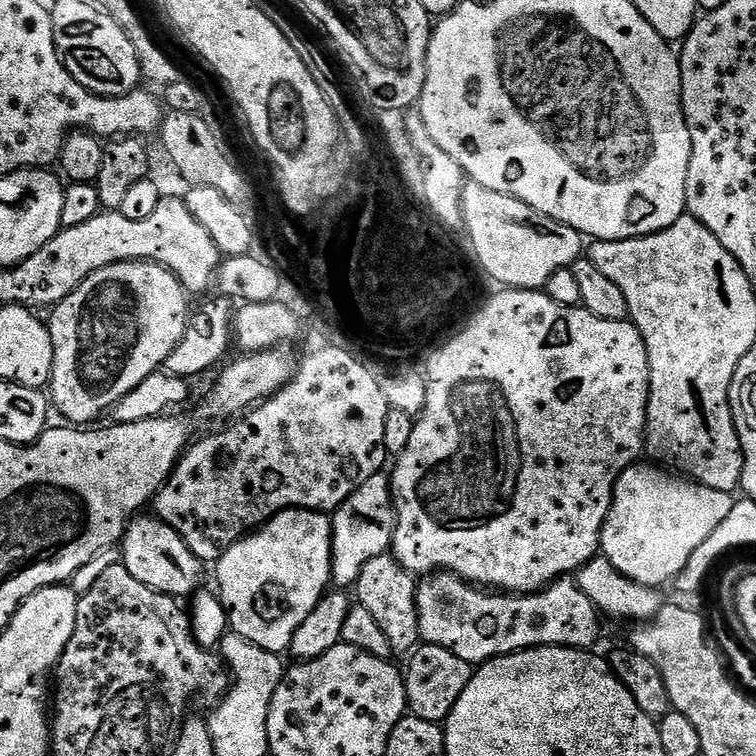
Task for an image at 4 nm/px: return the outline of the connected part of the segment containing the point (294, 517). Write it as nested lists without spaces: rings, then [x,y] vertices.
[[[289,508],[230,546],[214,568],[231,631],[262,650],[287,653],[298,626],[332,584],[332,521],[322,512]]]

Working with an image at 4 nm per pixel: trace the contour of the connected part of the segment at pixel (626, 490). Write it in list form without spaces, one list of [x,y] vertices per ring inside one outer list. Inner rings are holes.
[[[644,463],[633,464],[616,480],[600,547],[604,557],[626,578],[639,584],[661,586],[667,580],[675,581],[690,554],[722,526],[726,514],[730,514],[734,496]]]

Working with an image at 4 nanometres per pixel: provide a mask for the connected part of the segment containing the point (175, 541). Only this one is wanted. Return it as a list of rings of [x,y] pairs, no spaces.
[[[152,514],[144,515],[137,515],[124,530],[122,563],[126,570],[130,570],[138,582],[150,586],[155,592],[177,598],[191,597],[197,587],[195,584],[200,580],[201,561],[197,560],[188,549],[188,543],[165,520]]]

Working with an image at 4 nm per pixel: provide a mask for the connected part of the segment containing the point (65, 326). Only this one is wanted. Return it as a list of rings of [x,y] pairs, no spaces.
[[[127,260],[121,264],[111,264],[90,274],[90,278],[83,280],[65,300],[51,309],[52,320],[47,321],[50,338],[54,342],[54,370],[50,381],[50,400],[55,411],[57,408],[68,419],[65,421],[69,425],[91,425],[88,424],[91,420],[98,419],[103,412],[105,415],[119,400],[126,398],[126,394],[130,394],[130,390],[134,390],[134,386],[138,386],[138,382],[146,382],[146,378],[150,378],[150,374],[161,371],[162,366],[170,358],[171,352],[182,342],[183,334],[187,329],[190,317],[188,300],[190,300],[189,293],[185,292],[180,279],[169,268],[163,268],[161,264],[152,264],[148,260]]]

